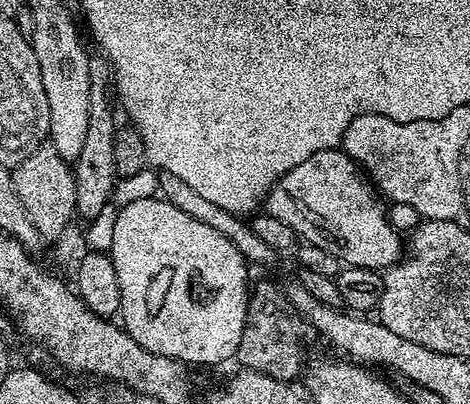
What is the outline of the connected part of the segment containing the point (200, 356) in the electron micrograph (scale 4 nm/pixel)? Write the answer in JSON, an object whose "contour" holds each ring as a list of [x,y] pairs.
{"contour":[[[160,196],[137,198],[117,210],[114,240],[107,253],[115,264],[115,276],[119,276],[120,321],[147,352],[197,366],[213,366],[236,355],[248,316],[251,275],[245,257],[227,236],[199,224],[195,216],[179,212],[175,204]]]}

